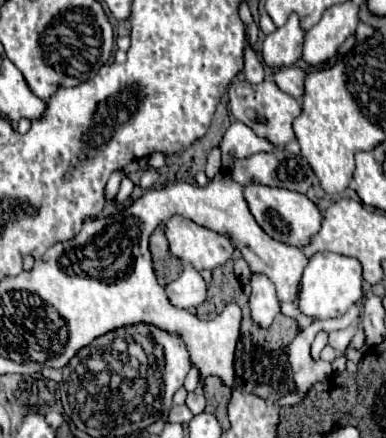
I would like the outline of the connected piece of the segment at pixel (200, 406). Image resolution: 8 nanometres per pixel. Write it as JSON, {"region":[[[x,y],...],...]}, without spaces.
{"region":[[[193,391],[187,395],[187,407],[197,415],[205,409],[205,397],[199,393],[199,391]]]}

